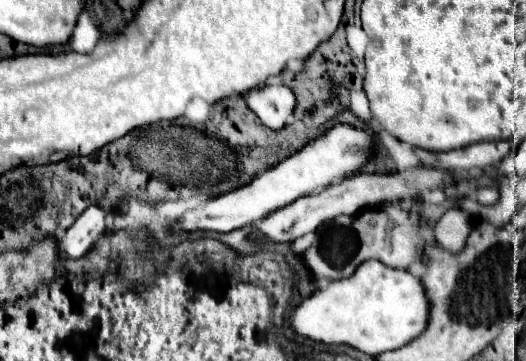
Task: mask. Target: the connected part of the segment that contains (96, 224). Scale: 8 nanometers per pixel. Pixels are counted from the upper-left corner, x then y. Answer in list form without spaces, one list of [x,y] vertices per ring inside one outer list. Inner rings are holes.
[[[96,204],[88,206],[78,220],[64,232],[60,234],[60,256],[62,258],[80,258],[84,256],[98,236],[104,234],[106,230],[106,216],[108,212]]]

